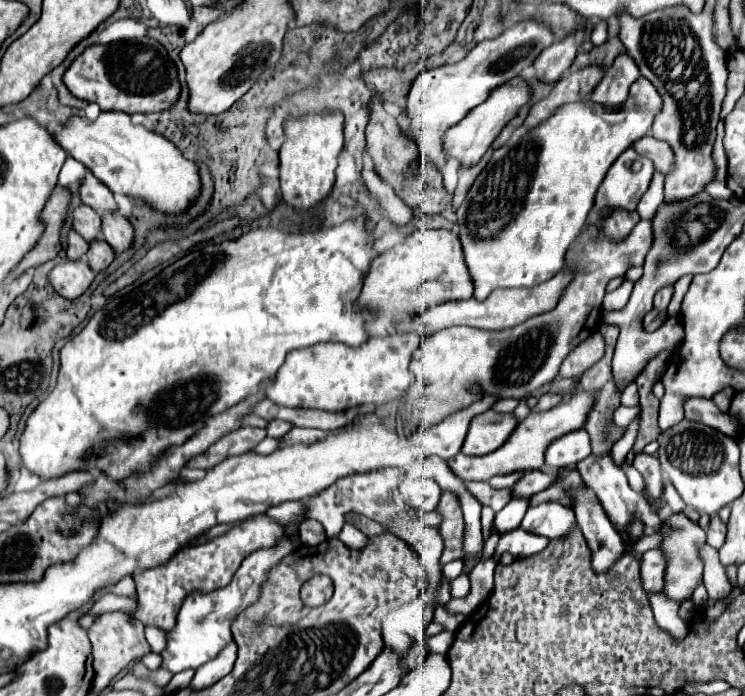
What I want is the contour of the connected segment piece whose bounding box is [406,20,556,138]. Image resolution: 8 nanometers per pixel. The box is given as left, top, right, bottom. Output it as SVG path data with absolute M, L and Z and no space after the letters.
M522 20L504 30L498 38L480 42L464 60L422 72L408 94L406 116L410 118L410 130L406 134L414 138L414 132L424 128L458 124L472 108L482 104L494 88L518 78L526 66L532 66L536 56L554 40L556 38L546 24L538 20Z

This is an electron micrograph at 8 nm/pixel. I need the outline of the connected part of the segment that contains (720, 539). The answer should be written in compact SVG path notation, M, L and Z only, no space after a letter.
M712 516L712 518L710 518L708 530L706 530L706 538L708 538L708 544L710 544L712 548L720 548L720 546L724 544L726 524L724 524L718 516Z

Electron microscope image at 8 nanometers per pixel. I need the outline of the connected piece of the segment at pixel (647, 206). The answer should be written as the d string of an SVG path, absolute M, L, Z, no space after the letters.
M654 172L652 184L648 192L642 196L636 212L640 214L642 220L650 220L658 212L662 202L664 202L664 176L660 176L660 172Z

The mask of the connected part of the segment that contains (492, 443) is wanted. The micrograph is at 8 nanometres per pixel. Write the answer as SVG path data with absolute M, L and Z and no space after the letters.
M488 410L484 414L478 414L470 422L462 452L468 456L484 456L488 452L494 452L508 440L510 432L514 432L516 426L518 420L512 412L502 414L496 410Z

